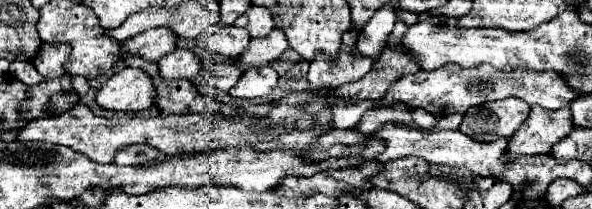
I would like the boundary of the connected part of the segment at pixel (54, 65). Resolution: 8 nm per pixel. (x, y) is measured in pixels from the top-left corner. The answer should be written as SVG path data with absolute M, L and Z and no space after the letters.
M42 45L42 49L44 49L44 53L40 55L40 61L36 61L36 65L34 65L36 71L48 79L60 77L64 73L62 65L70 53L68 45Z

